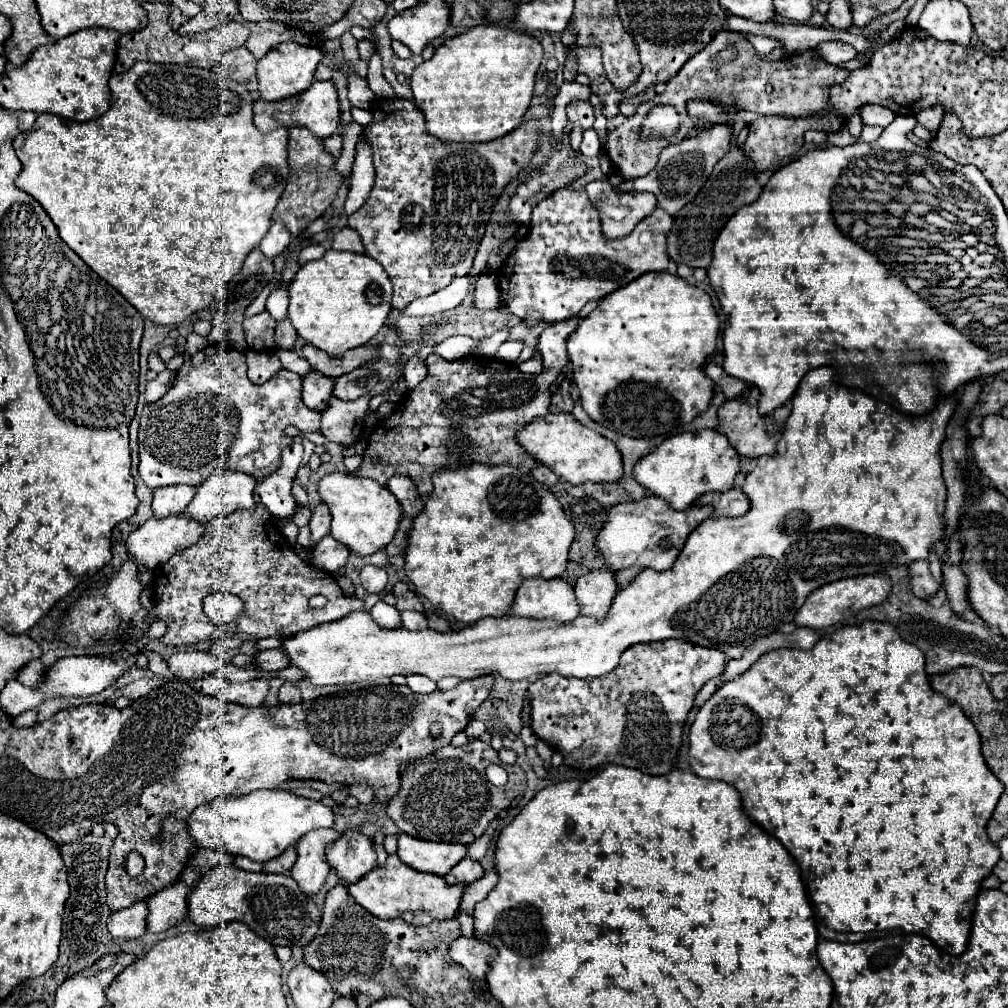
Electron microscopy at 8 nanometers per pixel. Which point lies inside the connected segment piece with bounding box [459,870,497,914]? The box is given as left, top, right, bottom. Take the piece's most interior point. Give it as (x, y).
(475, 892)

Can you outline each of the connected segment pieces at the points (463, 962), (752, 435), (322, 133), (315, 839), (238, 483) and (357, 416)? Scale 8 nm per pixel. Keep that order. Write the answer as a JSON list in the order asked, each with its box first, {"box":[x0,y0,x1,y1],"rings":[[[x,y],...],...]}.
[{"box":[449,936,497,988],"rings":[[[459,936],[449,946],[449,956],[453,958],[453,962],[457,962],[459,966],[463,966],[469,972],[473,988],[485,988],[487,972],[491,970],[489,960],[493,956],[497,956],[497,950],[491,944],[481,942],[477,938]]]},{"box":[717,386,789,456],"rings":[[[753,386],[751,388],[753,394],[735,402],[735,400],[727,400],[719,412],[717,412],[717,418],[719,418],[719,426],[717,430],[727,436],[727,440],[731,442],[731,446],[741,454],[741,456],[763,456],[763,454],[775,454],[775,444],[777,440],[781,438],[781,432],[783,432],[783,426],[785,426],[785,420],[789,416],[789,406],[781,406],[777,410],[773,410],[771,414],[765,414],[761,416],[757,412],[757,388]]]},{"box":[253,82,339,138],"rings":[[[313,82],[311,88],[305,92],[299,92],[295,96],[267,102],[263,98],[253,100],[253,118],[259,132],[273,132],[277,128],[307,128],[317,138],[329,138],[337,132],[339,126],[339,104],[337,104],[337,92],[333,82]]]},{"box":[291,830,339,896],"rings":[[[313,830],[313,832],[307,832],[297,842],[299,858],[291,868],[291,878],[299,884],[303,894],[313,896],[325,884],[331,872],[331,866],[325,856],[325,848],[329,842],[337,838],[339,838],[339,832],[335,830]]]},{"box":[183,470,255,524],"rings":[[[223,470],[209,476],[199,488],[197,496],[183,510],[185,516],[197,520],[201,524],[209,524],[219,516],[233,514],[241,508],[255,508],[253,500],[255,480],[237,470]]]},{"box":[321,396,371,446],"rings":[[[361,396],[353,402],[331,398],[329,408],[321,414],[321,434],[341,446],[355,444],[365,424],[369,400],[371,396]]]}]

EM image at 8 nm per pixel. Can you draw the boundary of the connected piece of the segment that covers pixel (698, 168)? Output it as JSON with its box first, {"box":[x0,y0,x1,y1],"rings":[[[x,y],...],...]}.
{"box":[617,124,731,214],"rings":[[[717,124],[711,130],[705,130],[705,132],[699,132],[697,136],[687,138],[685,142],[667,146],[661,152],[659,162],[653,168],[653,172],[649,172],[643,178],[637,178],[637,180],[621,182],[617,186],[617,190],[633,192],[633,190],[649,190],[649,186],[659,186],[659,206],[669,214],[677,214],[701,190],[701,184],[705,184],[705,180],[707,180],[709,172],[713,172],[713,166],[717,164],[717,160],[729,150],[729,142],[731,142],[731,126]]]}

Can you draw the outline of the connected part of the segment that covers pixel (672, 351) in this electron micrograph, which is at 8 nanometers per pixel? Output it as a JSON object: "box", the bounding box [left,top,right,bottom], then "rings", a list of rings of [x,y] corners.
{"box":[567,272,719,438],"rings":[[[647,272],[633,284],[611,292],[599,300],[599,306],[579,322],[567,340],[573,382],[579,388],[583,410],[593,422],[625,436],[667,438],[677,434],[697,414],[707,410],[713,396],[713,382],[705,376],[703,364],[715,354],[717,332],[719,318],[709,294],[669,272]]]}

